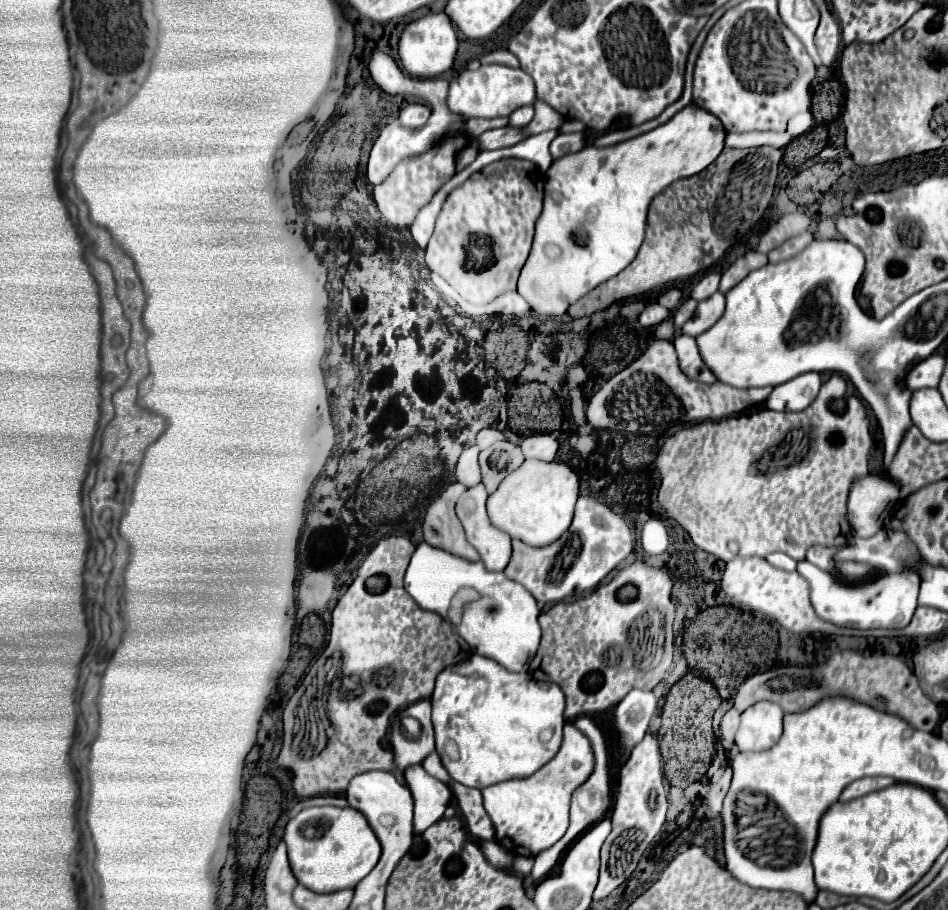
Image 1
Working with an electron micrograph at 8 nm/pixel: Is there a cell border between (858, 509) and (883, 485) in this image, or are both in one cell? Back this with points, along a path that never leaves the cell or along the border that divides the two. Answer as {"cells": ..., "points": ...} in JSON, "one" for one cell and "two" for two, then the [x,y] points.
{"cells":"one","points":[[877,504]]}

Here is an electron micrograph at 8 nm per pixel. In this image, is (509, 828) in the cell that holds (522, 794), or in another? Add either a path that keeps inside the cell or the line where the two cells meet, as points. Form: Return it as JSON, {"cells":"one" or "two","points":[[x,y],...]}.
{"cells":"one","points":[[521,819]]}

